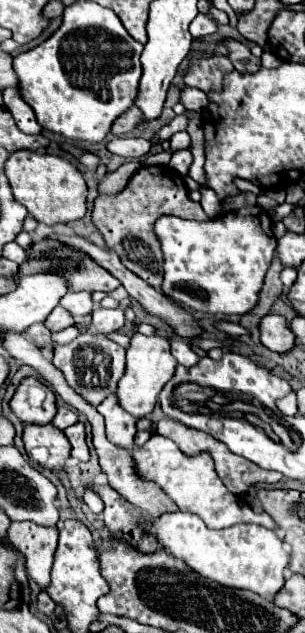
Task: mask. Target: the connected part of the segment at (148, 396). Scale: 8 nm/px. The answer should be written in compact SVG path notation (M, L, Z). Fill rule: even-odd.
M134 334L130 340L130 346L126 348L126 374L118 382L116 396L120 398L120 404L124 410L128 410L136 420L144 418L154 410L156 398L164 384L174 376L176 372L176 358L170 352L170 340L162 336L142 336Z

